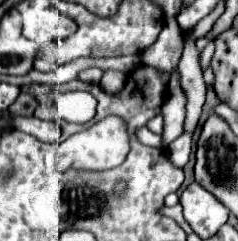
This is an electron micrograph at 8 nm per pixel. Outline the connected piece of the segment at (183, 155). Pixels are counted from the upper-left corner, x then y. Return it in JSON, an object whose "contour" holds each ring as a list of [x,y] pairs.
{"contour":[[[182,132],[174,142],[170,142],[170,146],[168,146],[168,158],[176,164],[176,166],[180,166],[180,168],[184,168],[184,164],[188,162],[188,156],[190,156],[190,152],[192,152],[192,132]]]}

